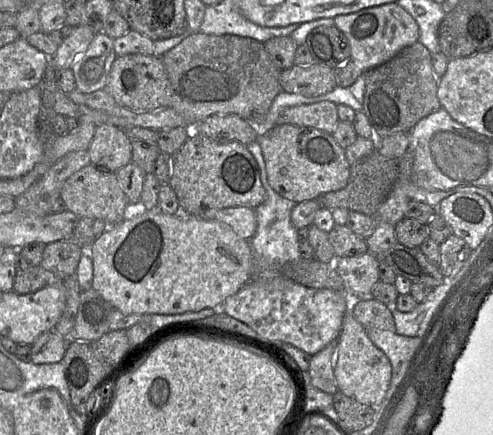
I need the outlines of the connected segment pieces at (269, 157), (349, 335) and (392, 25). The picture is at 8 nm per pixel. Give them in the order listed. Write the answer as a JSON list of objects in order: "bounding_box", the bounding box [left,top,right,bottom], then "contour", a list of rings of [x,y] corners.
[{"bounding_box":[256,124,351,201],"contour":[[[282,124],[267,133],[258,132],[256,142],[263,154],[269,185],[290,201],[315,201],[347,185],[351,165],[346,160],[345,149],[329,133],[313,127]]]},{"bounding_box":[334,312,391,408],"contour":[[[347,312],[336,340],[336,363],[334,375],[338,390],[356,399],[358,402],[377,408],[388,389],[391,366],[385,354],[369,339],[366,329]]]},{"bounding_box":[333,2,419,71],"contour":[[[396,2],[359,10],[333,18],[334,26],[346,37],[350,60],[362,71],[375,68],[395,57],[404,48],[418,41],[419,28],[412,16]]]}]

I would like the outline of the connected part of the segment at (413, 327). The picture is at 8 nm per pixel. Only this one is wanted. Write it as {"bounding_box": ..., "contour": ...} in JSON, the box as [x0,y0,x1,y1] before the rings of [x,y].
{"bounding_box":[388,260,470,338],"contour":[[[466,260],[457,272],[444,277],[442,283],[433,288],[426,299],[421,303],[417,303],[411,312],[400,312],[394,307],[388,307],[394,320],[395,333],[401,336],[421,338],[436,307],[470,264]]]}

